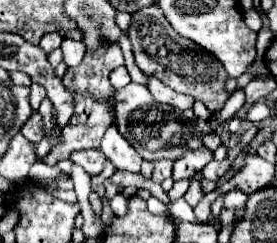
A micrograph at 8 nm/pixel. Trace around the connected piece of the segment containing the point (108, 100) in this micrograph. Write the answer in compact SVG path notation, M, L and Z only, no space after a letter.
M114 45L114 47L102 47L98 51L86 51L78 67L68 67L66 75L62 77L62 83L66 83L64 85L66 89L74 91L74 115L70 123L62 129L60 141L50 149L46 157L42 157L42 163L56 167L60 161L70 159L74 151L100 147L106 129L114 123L114 87L110 83L110 73L122 63L124 57L120 53L120 47Z

